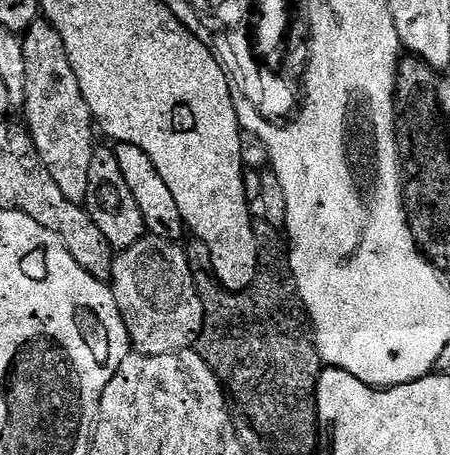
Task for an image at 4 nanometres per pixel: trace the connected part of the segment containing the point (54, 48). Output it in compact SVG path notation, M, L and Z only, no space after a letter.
M36 20L21 39L25 52L25 96L21 107L25 129L41 156L41 164L49 172L49 176L53 176L57 188L61 188L65 200L86 203L89 192L89 164L97 149L97 130L93 125L89 104L85 104L85 96L81 96L81 84L77 84L77 76L73 76L73 64L69 64L65 44L57 28L53 28L46 20Z

